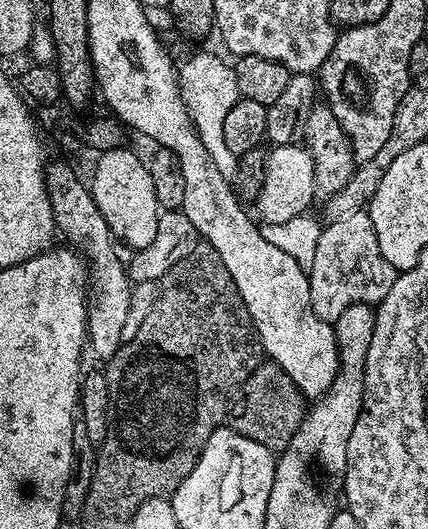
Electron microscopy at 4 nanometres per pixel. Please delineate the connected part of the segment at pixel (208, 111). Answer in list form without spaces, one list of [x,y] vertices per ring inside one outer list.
[[[197,52],[185,65],[183,63],[180,65],[179,79],[181,97],[203,146],[207,146],[207,154],[211,154],[215,166],[219,166],[219,174],[230,178],[236,177],[239,157],[231,154],[231,150],[227,150],[227,141],[223,139],[223,121],[227,119],[227,113],[239,98],[233,64],[229,62],[224,64],[213,52]]]

